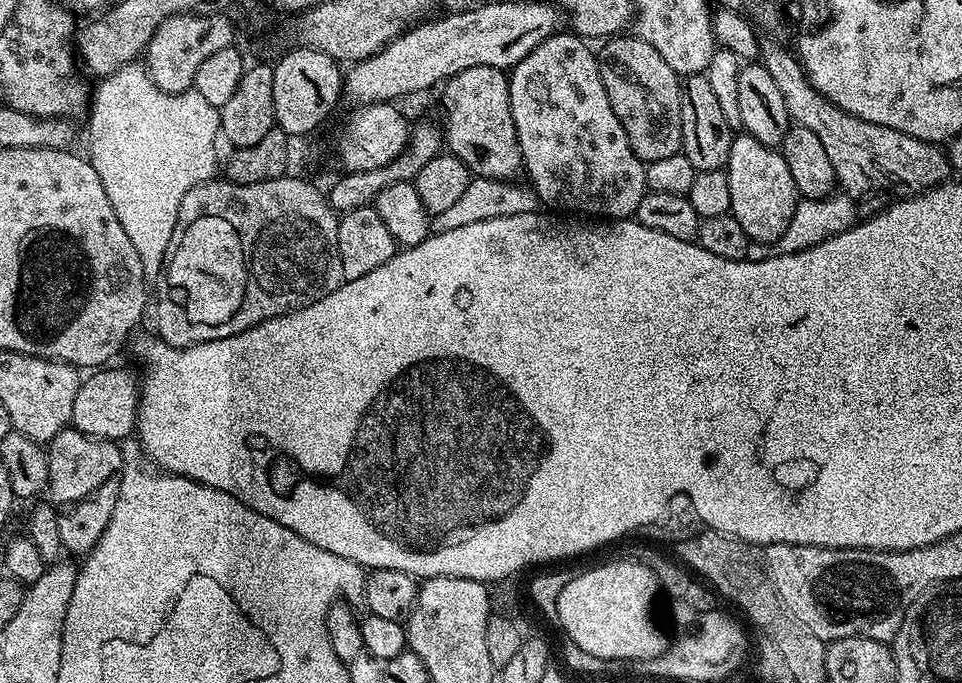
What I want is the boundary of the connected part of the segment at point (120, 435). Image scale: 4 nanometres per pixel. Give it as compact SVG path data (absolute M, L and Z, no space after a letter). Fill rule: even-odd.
M112 367L99 369L81 381L74 398L71 425L88 436L118 442L135 431L139 381L130 371Z

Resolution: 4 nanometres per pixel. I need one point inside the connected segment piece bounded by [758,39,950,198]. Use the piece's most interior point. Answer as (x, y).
(867, 158)

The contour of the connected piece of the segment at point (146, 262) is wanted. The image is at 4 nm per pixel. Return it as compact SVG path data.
M139 63L127 64L114 74L103 77L95 85L90 100L88 120L88 152L98 178L102 178L102 190L122 222L122 230L130 237L138 259L142 262L145 281L152 282L164 271L164 259L174 226L178 222L178 206L182 198L194 186L211 180L216 172L216 136L221 135L220 109L210 106L202 94L187 92L163 92Z

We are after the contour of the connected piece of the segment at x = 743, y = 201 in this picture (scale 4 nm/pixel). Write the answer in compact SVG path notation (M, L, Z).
M737 135L730 146L726 171L730 182L730 214L746 230L749 241L772 244L782 237L798 203L794 178L790 178L790 166L786 166L783 151L758 142L753 136Z

